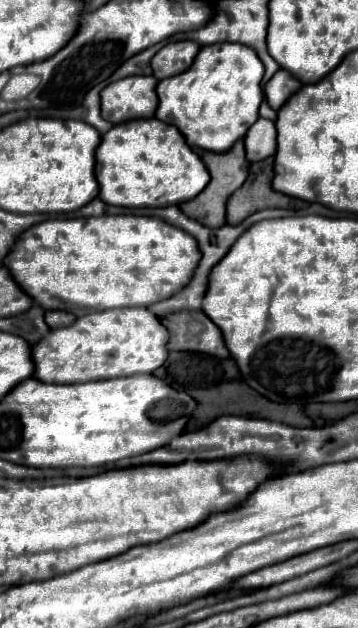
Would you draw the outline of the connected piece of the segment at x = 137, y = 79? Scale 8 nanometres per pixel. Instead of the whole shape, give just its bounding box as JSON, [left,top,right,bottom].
[101,76,157,124]

